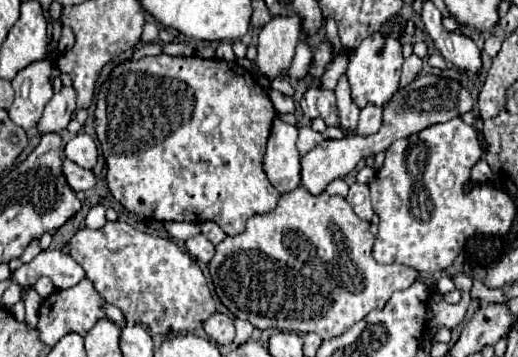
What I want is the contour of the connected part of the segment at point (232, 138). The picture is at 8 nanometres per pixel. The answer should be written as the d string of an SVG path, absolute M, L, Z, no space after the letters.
M157 55L157 57L143 57L139 61L129 59L119 63L107 77L105 83L99 87L97 95L97 109L93 115L95 131L107 161L107 185L111 195L139 219L155 219L155 221L189 221L189 223L203 223L215 221L227 235L239 235L245 229L245 221L257 213L273 211L279 199L277 189L269 183L263 171L263 153L267 145L267 137L271 131L271 123L275 117L275 109L267 95L267 89L257 83L251 71L241 67L235 61L223 59L201 59L201 57L171 57L171 55Z

